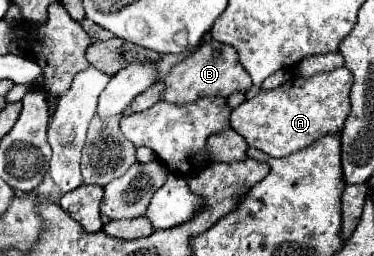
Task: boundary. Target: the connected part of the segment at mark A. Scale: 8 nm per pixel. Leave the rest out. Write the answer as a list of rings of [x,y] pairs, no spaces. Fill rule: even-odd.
[[[345,66],[311,78],[293,78],[275,90],[261,90],[255,98],[237,106],[229,116],[231,128],[237,130],[249,146],[259,148],[273,158],[285,158],[327,134],[343,130],[347,114],[351,112],[351,84],[353,74]]]

